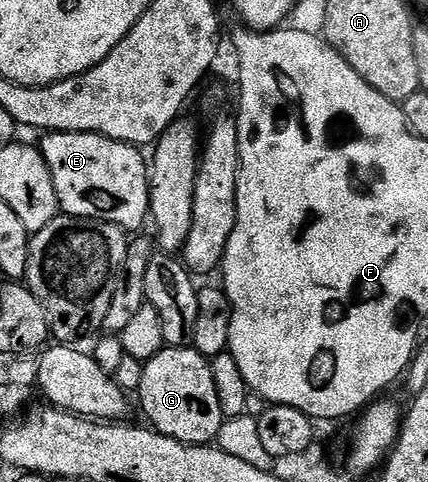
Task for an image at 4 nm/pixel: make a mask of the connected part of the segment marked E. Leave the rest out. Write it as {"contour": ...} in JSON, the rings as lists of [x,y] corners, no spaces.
{"contour":[[[50,133],[43,138],[44,142],[39,142],[38,148],[43,153],[46,163],[50,167],[50,175],[54,179],[54,191],[60,200],[60,208],[67,216],[85,217],[88,221],[105,221],[111,225],[117,225],[119,229],[133,231],[139,227],[143,221],[147,222],[150,217],[148,207],[148,171],[149,166],[146,164],[146,157],[143,157],[141,150],[134,145],[127,145],[125,141],[115,141],[109,137],[103,137],[97,133]]]}

